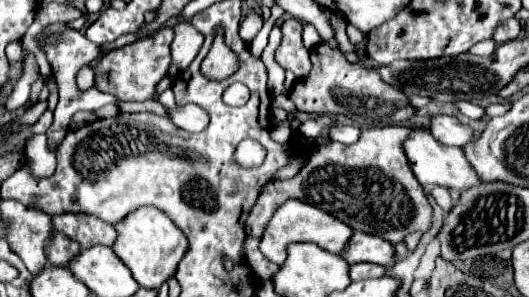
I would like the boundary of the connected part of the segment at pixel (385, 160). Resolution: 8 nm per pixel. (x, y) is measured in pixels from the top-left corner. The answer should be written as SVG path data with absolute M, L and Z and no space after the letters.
M408 125L364 129L354 145L330 143L328 147L320 147L320 151L312 155L312 163L308 163L308 179L274 181L268 187L270 195L260 195L258 203L246 219L246 255L254 273L264 281L272 281L272 273L280 269L260 253L258 241L262 239L262 233L272 213L288 199L298 199L320 207L322 211L336 215L340 221L350 223L354 231L380 235L392 245L400 243L406 235L414 231L426 233L432 227L432 205L428 203L424 187L414 177L402 147L404 141L410 137L412 129L414 127Z

